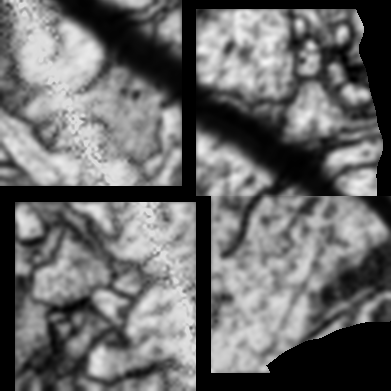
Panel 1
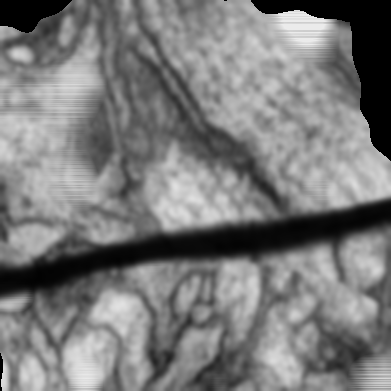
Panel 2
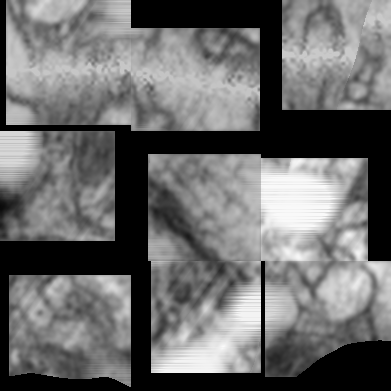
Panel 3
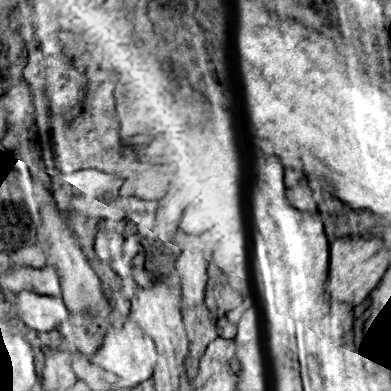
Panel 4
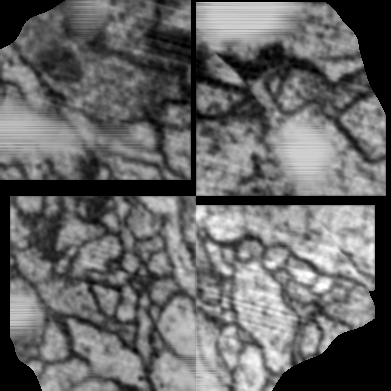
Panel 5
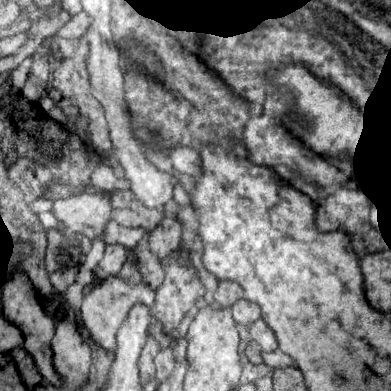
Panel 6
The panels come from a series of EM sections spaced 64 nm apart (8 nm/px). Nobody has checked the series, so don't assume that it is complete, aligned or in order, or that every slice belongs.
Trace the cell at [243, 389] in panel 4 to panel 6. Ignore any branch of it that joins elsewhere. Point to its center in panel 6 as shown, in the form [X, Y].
[213, 350]

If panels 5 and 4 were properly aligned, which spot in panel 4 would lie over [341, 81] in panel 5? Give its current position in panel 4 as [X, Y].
[357, 210]

